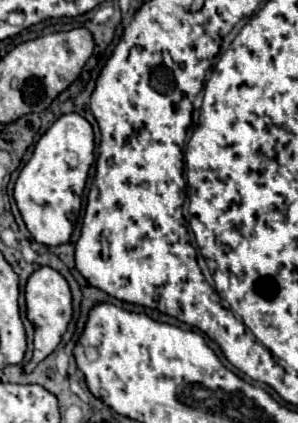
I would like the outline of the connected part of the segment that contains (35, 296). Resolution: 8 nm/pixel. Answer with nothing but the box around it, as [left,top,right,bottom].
[24,266,72,373]

